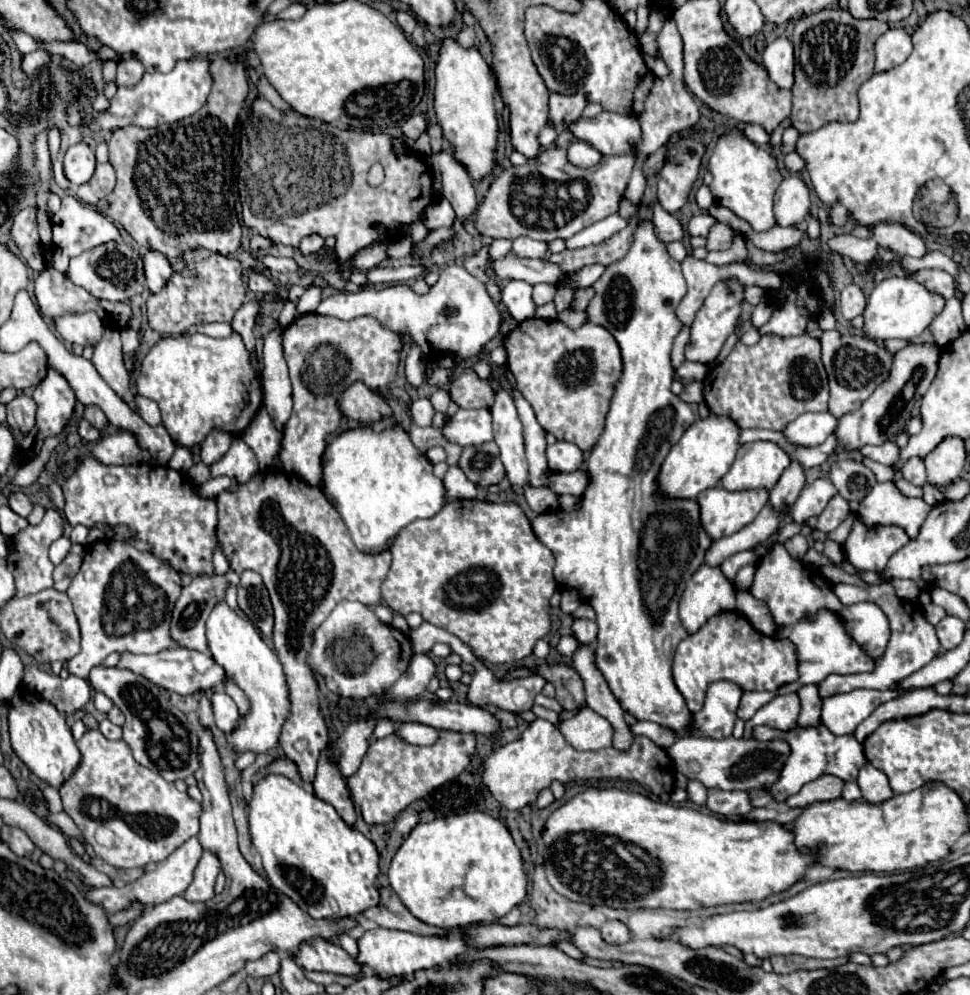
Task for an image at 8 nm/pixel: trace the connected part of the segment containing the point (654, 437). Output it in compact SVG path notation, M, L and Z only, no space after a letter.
M644 219L636 225L634 229L634 243L630 247L630 251L626 253L626 257L622 257L620 261L614 261L612 265L606 267L606 271L602 273L602 277L592 285L594 289L594 297L592 301L588 303L586 307L586 313L588 313L588 321L594 323L594 325L602 325L604 329L608 329L618 345L620 345L620 351L622 351L622 361L624 361L624 371L622 371L622 377L616 385L616 393L614 393L614 399L610 403L610 411L606 415L606 427L604 427L604 433L602 437L598 439L598 443L594 445L586 465L588 465L588 475L590 475L590 485L586 489L586 493L580 497L580 507L574 509L574 511L564 511L564 509L558 509L554 515L544 515L540 513L534 521L532 521L532 529L536 533L536 537L554 553L554 559L556 559L556 565L554 565L554 579L560 587L574 587L580 597L590 603L596 611L596 623L598 623L598 639L596 639L596 665L600 669L600 673L606 677L606 683L610 687L610 691L614 693L614 697L620 701L622 709L628 711L630 715L634 715L636 719L648 719L648 721L654 721L654 723L660 723L662 727L668 727L668 729L674 729L678 733L684 733L684 735L690 735L686 731L686 727L690 725L690 711L686 707L686 701L684 697L680 695L680 691L676 689L674 681L672 681L672 657L674 657L674 649L676 645L688 635L688 631L682 627L680 619L678 619L678 599L686 587L686 581L692 577L692 573L702 565L702 559L704 559L704 553L706 549L710 547L710 537L706 535L706 531L702 529L700 525L700 515L698 515L698 503L696 501L684 501L684 499L668 499L660 493L656 493L656 475L658 475L658 467L660 463L664 461L664 457L668 455L668 451L672 449L674 443L678 443L678 439L682 437L682 433L696 421L696 415L692 411L692 407L682 401L678 395L674 395L670 391L670 385L672 385L672 379L674 379L674 367L670 363L670 351L672 351L672 341L674 337L678 335L682 323L680 319L676 317L676 307L678 303L684 299L686 295L686 281L682 277L682 269L680 269L680 263L674 261L670 255L668 255L668 243L660 241L656 237L656 231L654 231L654 223L652 219Z

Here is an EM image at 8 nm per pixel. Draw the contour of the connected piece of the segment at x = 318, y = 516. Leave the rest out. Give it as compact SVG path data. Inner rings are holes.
M258 473L248 483L234 489L234 493L220 493L216 497L218 503L218 541L222 545L224 555L228 557L230 569L238 575L242 569L252 569L262 575L264 585L270 593L272 607L274 607L274 649L284 667L286 683L290 689L290 717L284 723L280 745L284 755L296 763L302 781L310 783L316 775L316 765L322 751L328 747L328 727L320 709L320 689L314 677L314 669L308 665L306 657L312 645L314 629L330 615L334 605L344 599L354 599L364 603L366 607L378 605L382 601L380 585L390 567L390 551L382 551L378 555L360 553L346 529L344 521L340 519L338 511L332 503L324 497L318 487L306 485L302 479L292 477L290 473Z

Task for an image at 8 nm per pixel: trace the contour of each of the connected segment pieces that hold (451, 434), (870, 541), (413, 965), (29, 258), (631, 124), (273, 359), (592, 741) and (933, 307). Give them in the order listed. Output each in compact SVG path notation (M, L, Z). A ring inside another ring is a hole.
M460 409L450 425L444 425L444 437L462 447L478 447L492 441L492 415L488 409Z
M856 515L852 531L844 543L844 553L846 559L856 569L882 573L886 569L888 559L908 541L910 537L902 527L896 525L868 527L866 523L862 523L860 515Z
M382 927L366 931L364 937L358 941L358 945L360 945L360 953L356 955L356 961L362 967L374 969L376 975L382 979L408 977L418 969L430 969L434 965L448 963L466 951L466 941L462 933L452 933L448 937L420 937L414 933L392 931Z
M22 209L20 213L16 213L12 229L10 229L10 239L30 269L38 273L46 269L46 263L42 257L42 245L40 245L38 229L36 229L34 209Z
M602 111L592 119L578 119L568 125L568 131L590 143L604 155L620 155L636 151L636 145L642 139L642 131L636 117Z
M276 329L264 339L264 407L270 413L278 431L284 431L292 415L292 387L288 367L282 357L282 329Z
M588 707L570 719L560 721L560 731L576 749L604 749L612 745L612 725Z
M890 277L872 289L864 309L862 333L868 339L874 339L876 343L884 343L886 339L912 341L930 325L932 317L940 313L942 307L944 307L944 299L940 295L932 295L926 287L916 283L914 279Z

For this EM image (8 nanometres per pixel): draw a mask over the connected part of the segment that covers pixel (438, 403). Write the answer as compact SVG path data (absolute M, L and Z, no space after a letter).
M444 389L434 391L434 395L430 397L430 401L432 401L434 409L440 409L440 411L444 413L444 423L448 423L448 421L450 421L450 417L446 415L446 409L448 409L448 401L450 401L450 399L446 399L446 397L448 397L448 391L444 391Z

